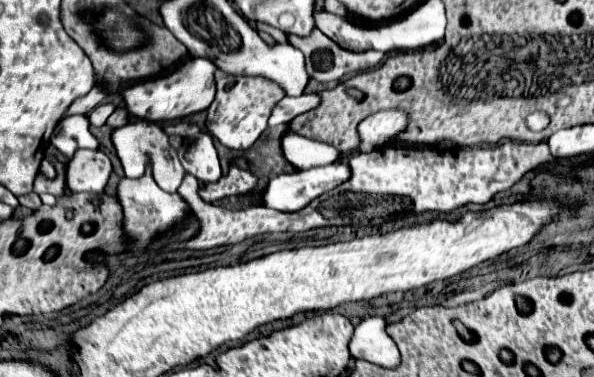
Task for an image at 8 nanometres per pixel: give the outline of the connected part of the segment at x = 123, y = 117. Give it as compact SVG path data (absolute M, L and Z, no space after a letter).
M116 108L107 120L107 125L113 129L122 127L128 123L129 116L125 108Z

